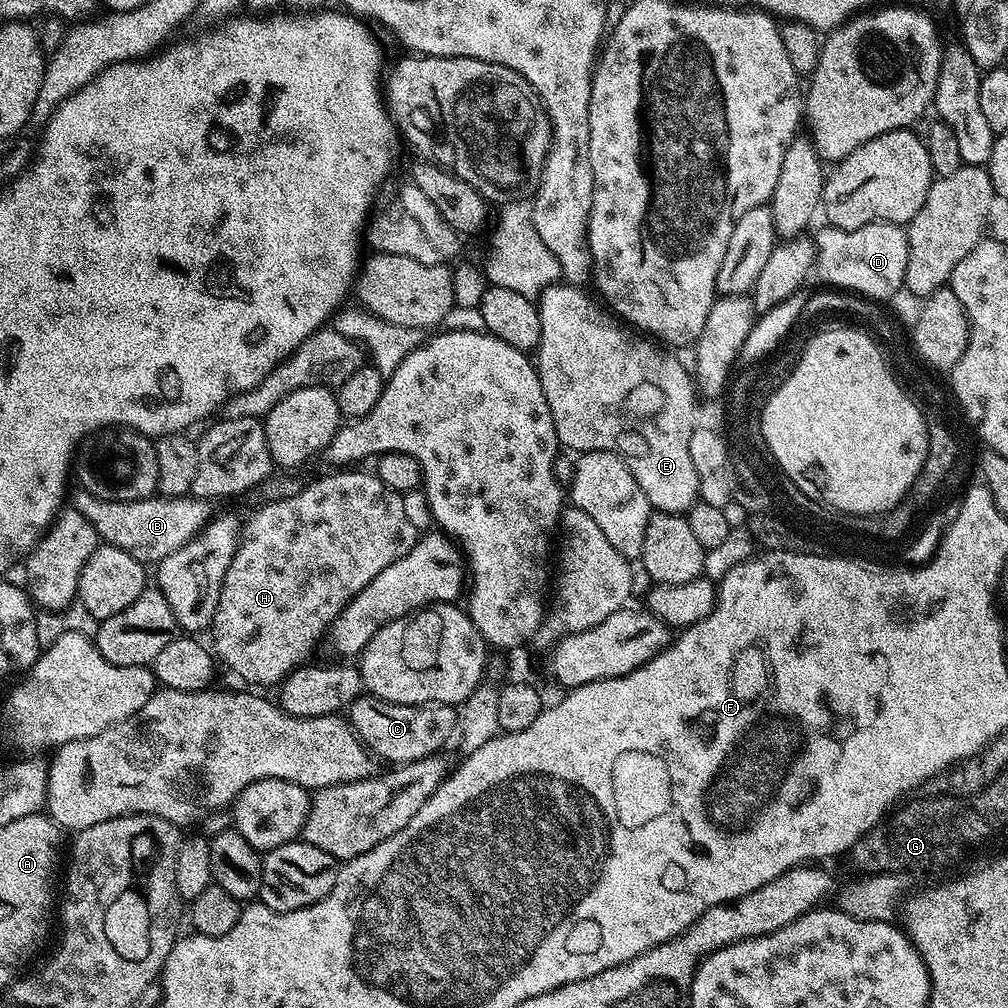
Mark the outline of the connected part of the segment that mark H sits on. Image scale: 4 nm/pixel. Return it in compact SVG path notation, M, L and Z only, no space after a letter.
M332 470L336 472L332 472L329 476L324 476L321 480L316 480L311 484L311 482L305 483L304 488L300 493L294 495L293 497L286 498L285 500L280 501L270 501L268 504L261 504L259 507L255 509L251 514L252 517L249 518L248 521L243 521L242 527L238 532L238 539L236 542L236 553L234 554L234 558L230 562L230 566L226 570L226 578L222 582L222 590L220 591L220 597L218 598L218 606L214 610L214 618L212 619L212 626L210 629L210 637L212 636L212 644L211 647L214 649L214 656L217 661L221 665L224 664L229 668L230 671L233 672L236 676L241 676L242 679L245 680L245 685L248 686L256 686L252 684L273 684L273 686L279 685L287 676L290 675L295 668L301 667L309 661L313 659L312 651L316 648L316 643L319 642L320 639L325 639L326 633L331 629L332 624L338 618L338 614L353 598L364 589L368 583L374 578L378 578L378 574L382 574L382 570L386 570L386 566L390 566L390 562L394 562L398 558L402 558L402 554L406 554L412 549L413 546L416 545L418 539L418 530L414 526L410 526L409 520L406 519L406 510L402 506L402 502L404 501L403 495L401 493L396 492L391 489L390 486L384 485L383 482L379 479L376 474L373 474L371 471L368 472L348 472L352 470Z

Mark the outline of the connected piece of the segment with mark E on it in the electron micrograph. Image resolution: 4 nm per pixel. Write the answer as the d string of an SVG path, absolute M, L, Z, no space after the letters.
M557 282L552 287L545 288L538 297L540 321L542 322L542 334L540 335L538 349L538 355L540 355L538 371L542 382L542 394L546 394L546 406L550 406L550 418L554 418L557 441L563 447L565 444L566 447L573 448L573 453L576 454L615 452L617 456L621 456L626 462L630 474L634 474L638 486L642 486L642 494L646 494L646 498L651 502L655 511L675 512L677 514L687 513L688 509L697 503L700 494L698 490L698 474L694 470L694 462L690 462L690 434L698 420L698 405L696 406L698 393L694 387L693 377L678 364L675 355L671 351L657 346L651 339L645 338L643 335L633 334L623 323L617 322L599 303L597 304L584 293L584 290L567 282Z

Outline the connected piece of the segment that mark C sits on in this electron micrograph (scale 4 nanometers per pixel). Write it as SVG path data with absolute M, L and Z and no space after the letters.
M362 694L347 709L346 716L373 757L393 760L396 766L437 755L439 748L458 732L458 712L450 704L395 704Z

